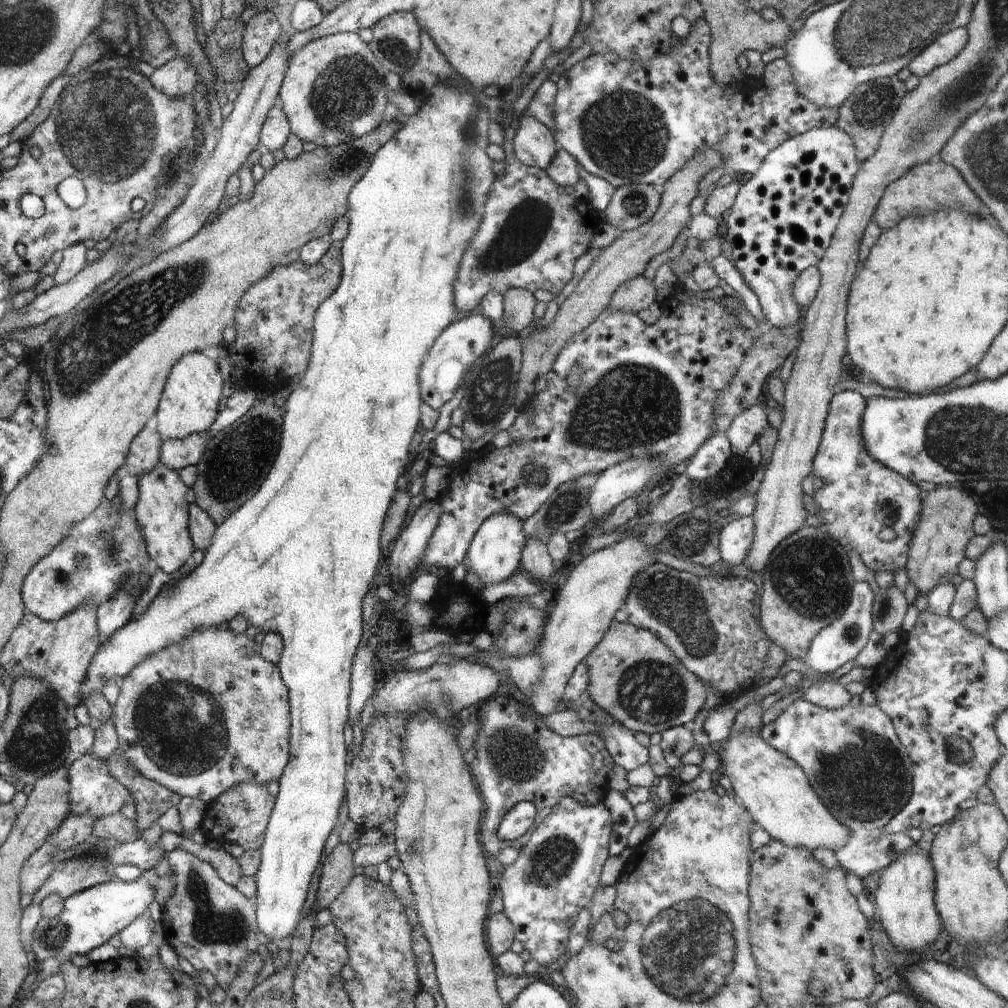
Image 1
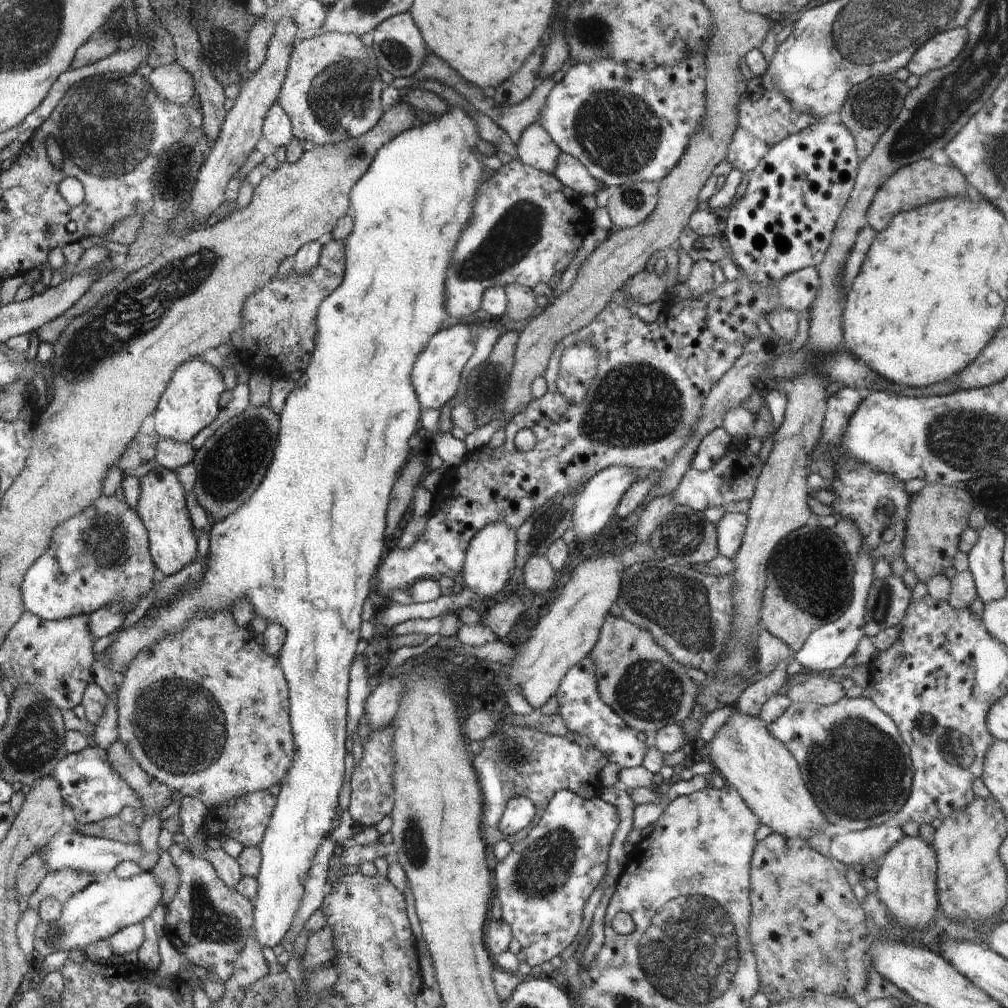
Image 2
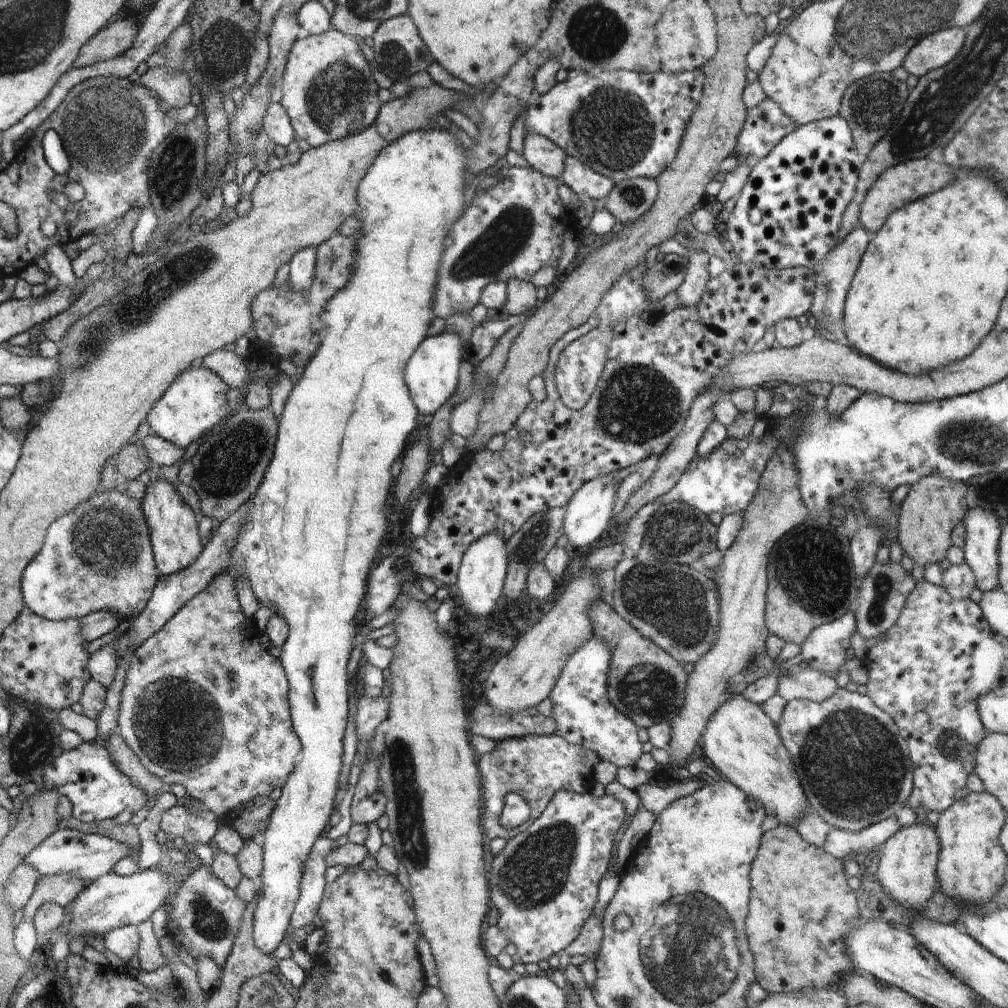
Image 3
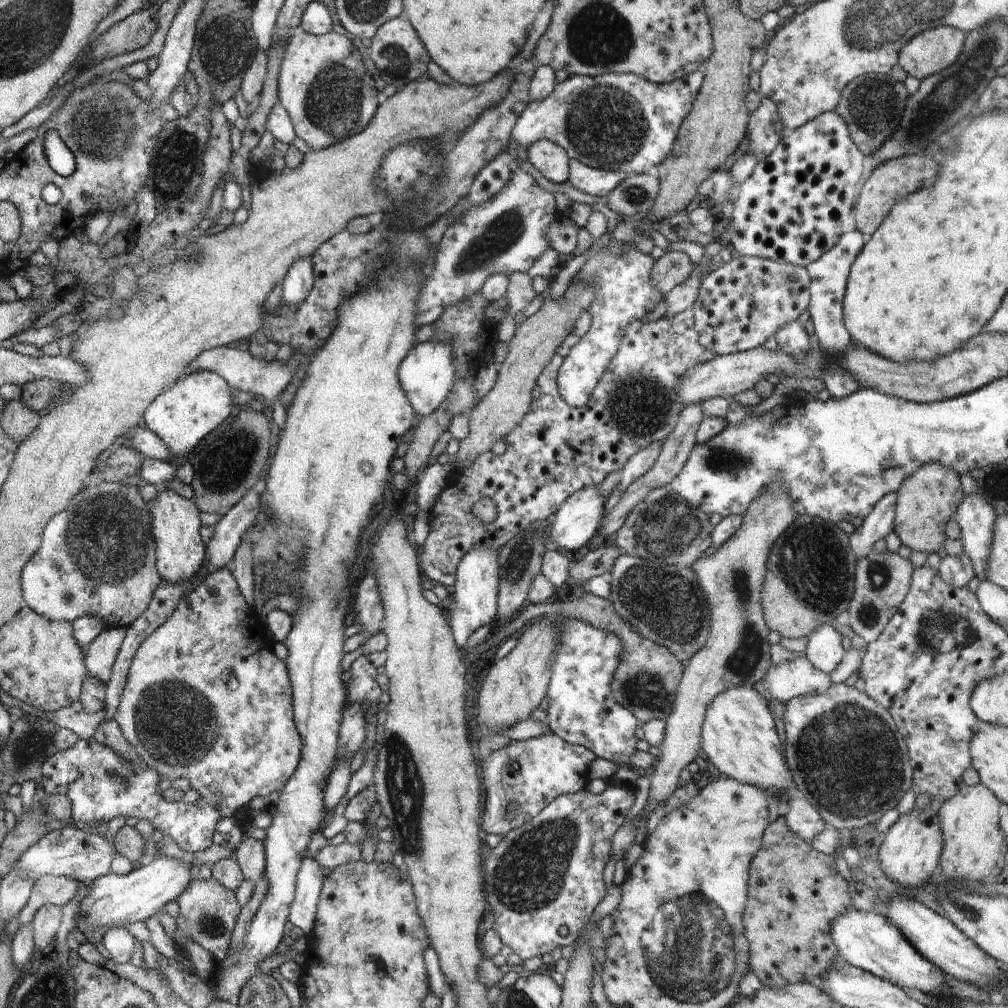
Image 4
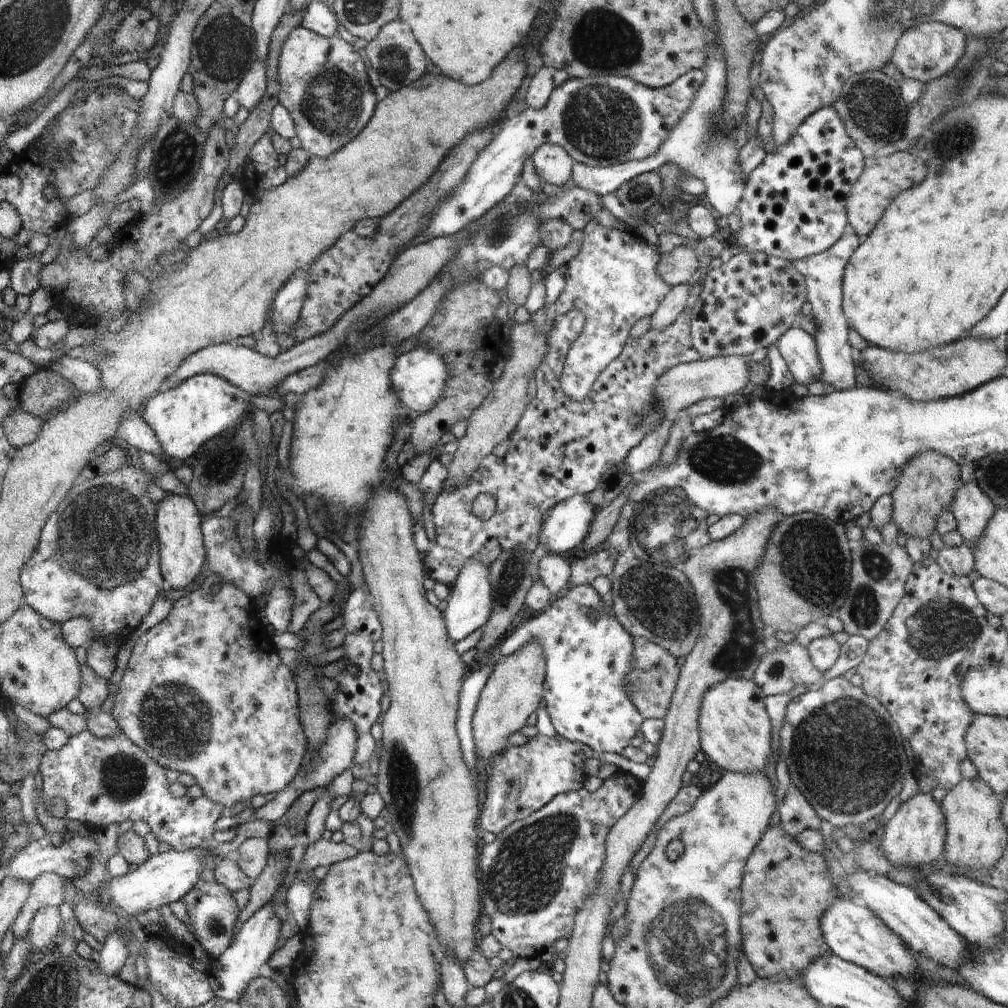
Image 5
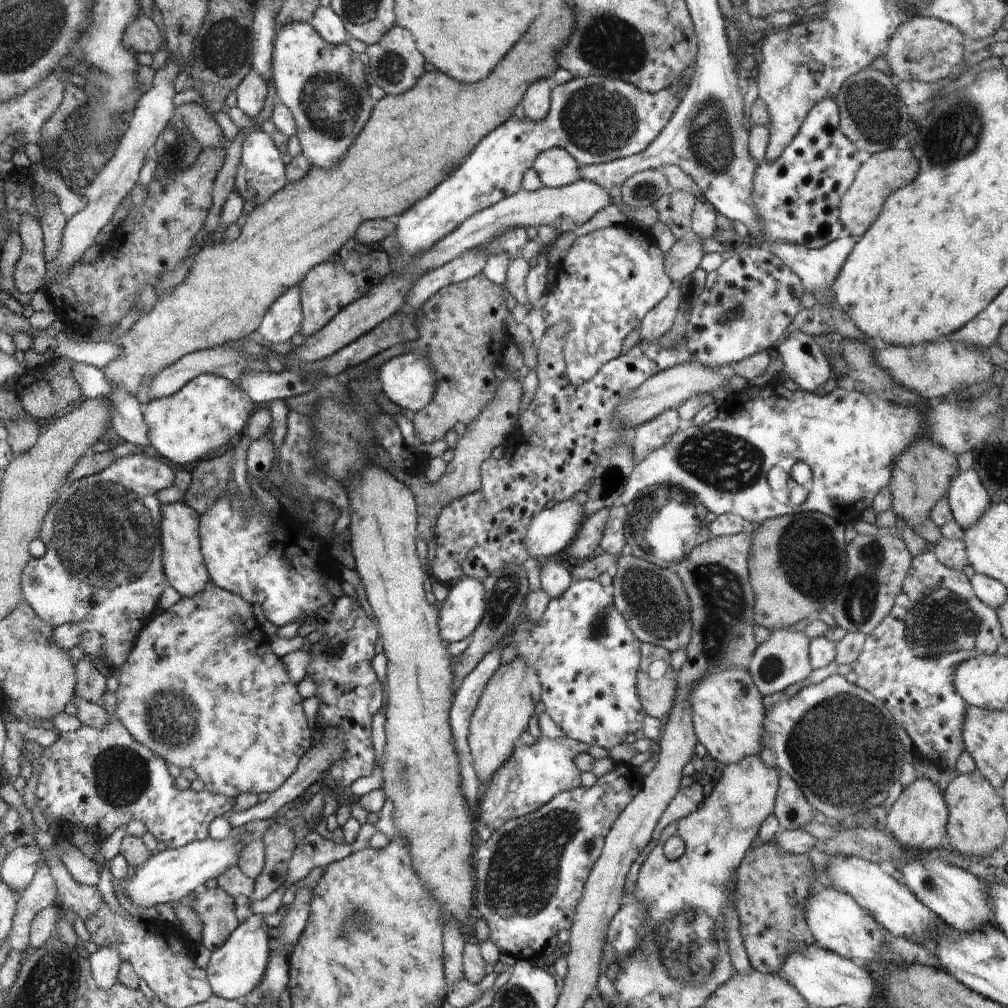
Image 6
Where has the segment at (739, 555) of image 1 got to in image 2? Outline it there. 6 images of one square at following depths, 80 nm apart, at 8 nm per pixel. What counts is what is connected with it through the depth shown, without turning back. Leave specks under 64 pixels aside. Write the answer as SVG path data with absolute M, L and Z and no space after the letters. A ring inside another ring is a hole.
M744 512L724 514L717 526L716 545L720 555L734 560L746 530L746 522L748 518Z

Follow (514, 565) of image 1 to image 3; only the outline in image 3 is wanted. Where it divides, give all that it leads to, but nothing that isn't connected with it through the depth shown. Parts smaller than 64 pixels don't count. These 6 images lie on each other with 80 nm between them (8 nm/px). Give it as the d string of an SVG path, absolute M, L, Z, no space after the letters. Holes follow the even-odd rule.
M488 532L480 536L480 540L465 553L460 574L457 576L459 604L467 613L466 618L479 620L492 614L496 601L502 595L506 574L508 574L508 552L504 538L498 532Z

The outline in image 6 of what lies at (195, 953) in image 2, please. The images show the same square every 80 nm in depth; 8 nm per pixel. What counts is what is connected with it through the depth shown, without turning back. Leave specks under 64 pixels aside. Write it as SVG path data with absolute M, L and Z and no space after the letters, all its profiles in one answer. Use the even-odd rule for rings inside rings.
M222 888L198 890L190 907L202 922L202 944L208 950L221 948L240 926L236 914L236 898Z

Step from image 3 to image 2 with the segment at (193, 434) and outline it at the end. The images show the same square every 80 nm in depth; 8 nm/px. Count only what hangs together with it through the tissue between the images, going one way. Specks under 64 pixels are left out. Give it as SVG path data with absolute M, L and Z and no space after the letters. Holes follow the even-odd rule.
M201 358L186 361L178 368L178 376L174 376L174 384L170 384L170 392L162 396L162 404L158 404L158 412L154 412L154 425L158 436L180 444L190 443L194 436L208 427L220 412L218 400L220 394L227 390L222 374Z

